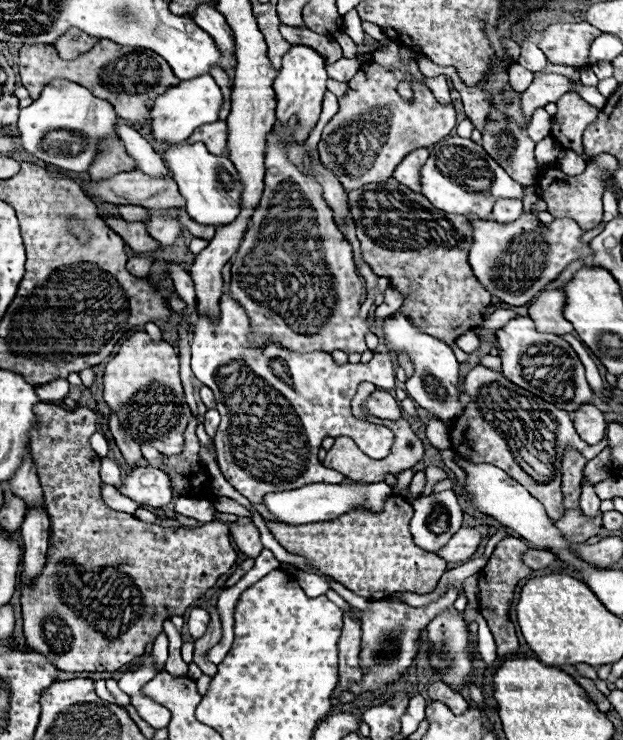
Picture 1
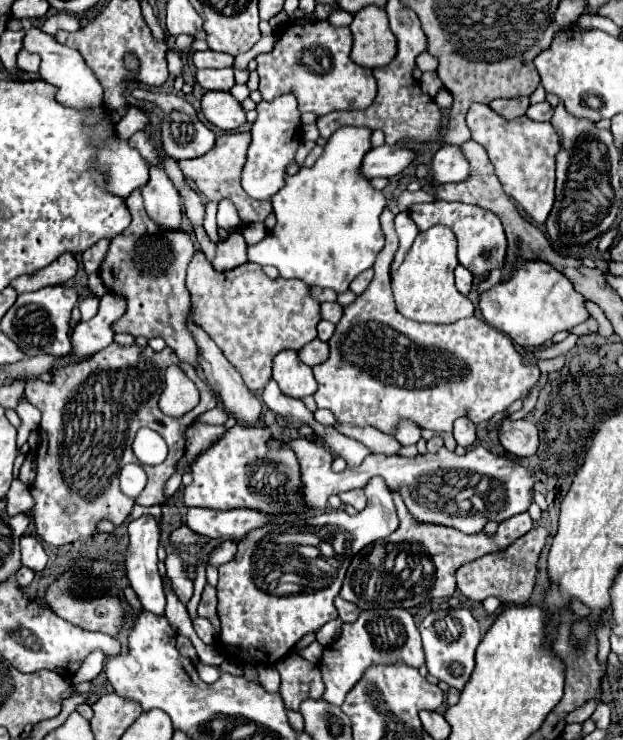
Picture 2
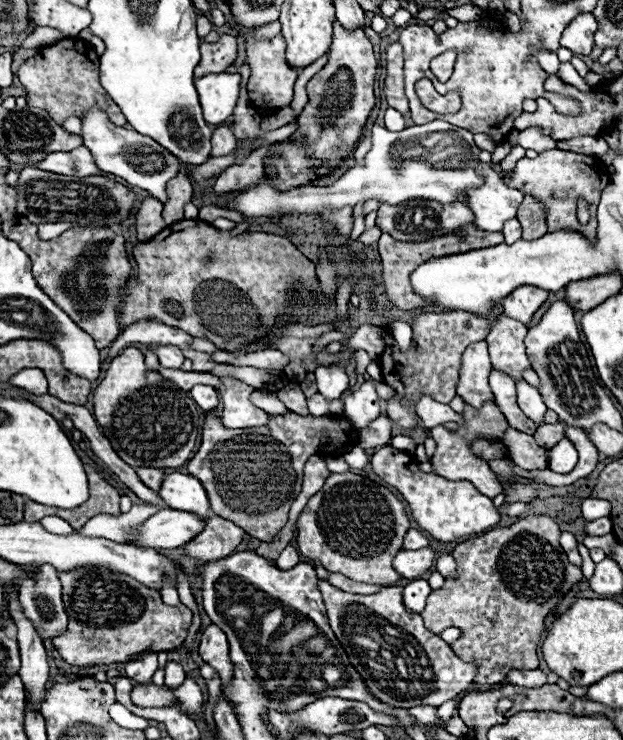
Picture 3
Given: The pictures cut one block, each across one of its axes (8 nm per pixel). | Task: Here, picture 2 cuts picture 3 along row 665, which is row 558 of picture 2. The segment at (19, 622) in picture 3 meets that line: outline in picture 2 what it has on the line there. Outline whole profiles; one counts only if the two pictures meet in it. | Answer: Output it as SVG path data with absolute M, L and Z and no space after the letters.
M22 536L20 538L20 548L22 548L22 566L26 566L34 572L44 570L46 562L48 562L48 556L46 556L42 544L36 538Z

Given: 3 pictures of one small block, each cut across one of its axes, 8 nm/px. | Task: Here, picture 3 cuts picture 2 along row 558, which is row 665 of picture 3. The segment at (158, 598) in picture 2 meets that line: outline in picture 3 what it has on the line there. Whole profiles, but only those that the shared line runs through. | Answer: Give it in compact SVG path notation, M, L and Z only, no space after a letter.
M156 652L136 658L136 660L130 660L126 664L126 676L140 684L148 684L156 670L158 670L158 654Z

